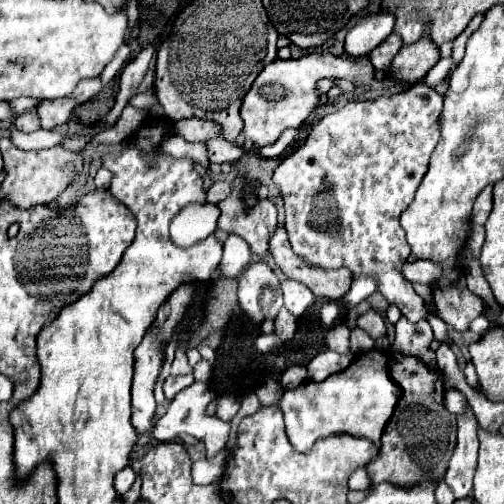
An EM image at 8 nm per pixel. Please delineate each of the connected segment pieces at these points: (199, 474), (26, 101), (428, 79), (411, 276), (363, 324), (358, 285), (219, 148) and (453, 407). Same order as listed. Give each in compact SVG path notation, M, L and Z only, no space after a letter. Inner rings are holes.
M221 450L213 460L207 460L207 462L205 462L205 458L197 460L197 462L193 464L193 468L191 468L193 482L195 482L195 484L203 484L203 486L205 486L205 484L211 484L217 476L223 474L221 466L223 466L225 458L227 458L227 452Z
M17 98L17 100L15 100L15 104L11 104L11 108L13 108L15 116L17 116L17 114L21 114L21 112L29 110L29 108L33 110L37 104L39 104L39 100L37 100L37 98Z
M441 58L441 60L427 72L427 76L425 76L423 82L425 82L429 88L437 88L437 86L443 82L443 78L447 76L449 68L451 68L451 58Z
M419 260L419 262L409 262L403 266L403 276L411 282L419 282L425 286L431 286L435 278L443 274L443 266L435 264L433 260Z
M369 310L363 316L359 316L357 326L363 328L373 340L379 340L385 336L385 320L375 310Z
M361 276L359 280L353 280L351 290L341 298L343 304L347 308L355 308L359 302L363 302L367 296L371 296L375 292L375 280L367 280L365 276Z
M211 140L211 144L207 144L207 152L209 152L209 160L217 164L237 162L243 156L243 148L227 140Z
M451 390L451 392L445 394L445 408L447 408L449 412L453 412L453 414L455 414L455 412L461 412L463 406L465 406L465 396L463 396L461 392Z

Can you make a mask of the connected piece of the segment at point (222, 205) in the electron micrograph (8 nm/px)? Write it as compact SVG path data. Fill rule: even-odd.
M235 188L231 196L217 204L221 210L217 228L225 230L227 234L239 234L245 238L259 258L265 258L269 254L269 238L273 234L273 228L277 228L277 212L271 214L259 214L247 212L241 204L241 194L251 192L251 188Z

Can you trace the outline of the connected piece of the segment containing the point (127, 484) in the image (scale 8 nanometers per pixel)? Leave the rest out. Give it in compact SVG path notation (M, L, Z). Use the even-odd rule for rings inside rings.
M131 466L123 468L123 470L115 476L115 488L117 488L117 492L119 492L119 494L125 494L125 492L131 488L133 480L135 480L133 468L131 468Z

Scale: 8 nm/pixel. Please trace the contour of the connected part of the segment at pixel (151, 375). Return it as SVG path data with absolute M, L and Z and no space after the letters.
M145 334L135 350L135 376L133 376L133 416L131 422L139 434L153 430L155 398L153 386L161 368L161 352L153 334Z

